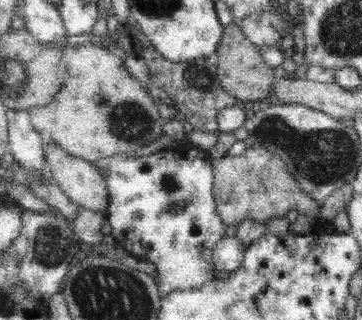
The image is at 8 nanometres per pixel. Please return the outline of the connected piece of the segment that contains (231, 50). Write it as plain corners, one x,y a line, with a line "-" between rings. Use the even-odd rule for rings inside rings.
229,23
225,26
225,34
214,59
218,63
218,79
223,83
223,89
226,89
233,99
253,102
261,101
271,95
271,88
275,86
273,70
265,66
259,52
255,50
253,43
246,39
246,35
238,25

